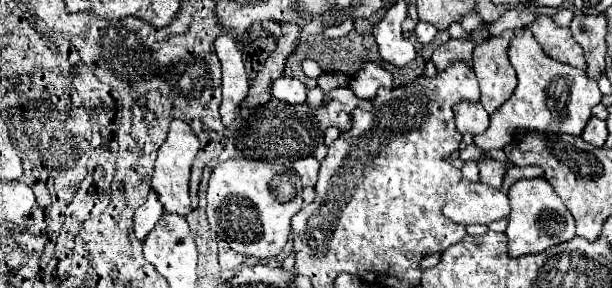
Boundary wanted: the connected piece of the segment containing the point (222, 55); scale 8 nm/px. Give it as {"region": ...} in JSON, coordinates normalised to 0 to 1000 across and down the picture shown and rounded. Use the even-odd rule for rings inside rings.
{"region":[[[359,122],[353,135],[353,191],[363,219],[363,365],[359,365],[359,406],[369,441],[376,441],[389,399],[392,358],[402,344],[408,288],[405,260],[395,219],[395,184],[389,177],[386,149],[373,122]]]}

